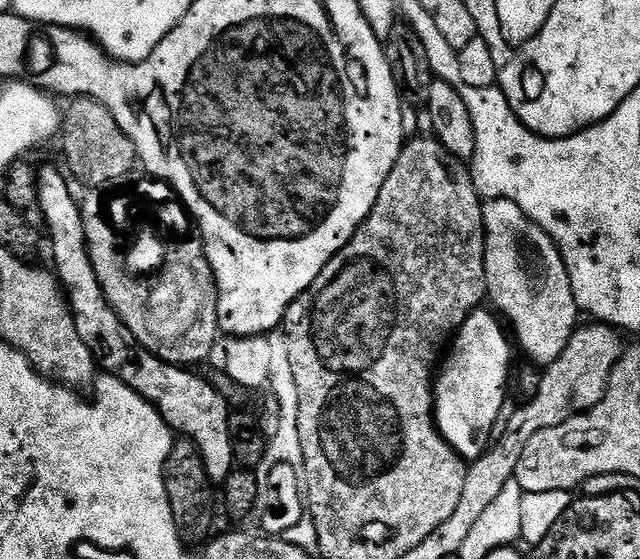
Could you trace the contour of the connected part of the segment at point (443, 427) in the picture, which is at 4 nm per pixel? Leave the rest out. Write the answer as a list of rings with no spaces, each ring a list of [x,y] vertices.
[[[484,307],[474,310],[466,323],[462,323],[434,381],[436,427],[450,448],[468,463],[477,461],[490,448],[491,428],[506,398],[510,372],[508,360],[512,357],[505,326],[496,322],[495,312],[487,313],[486,310]]]

